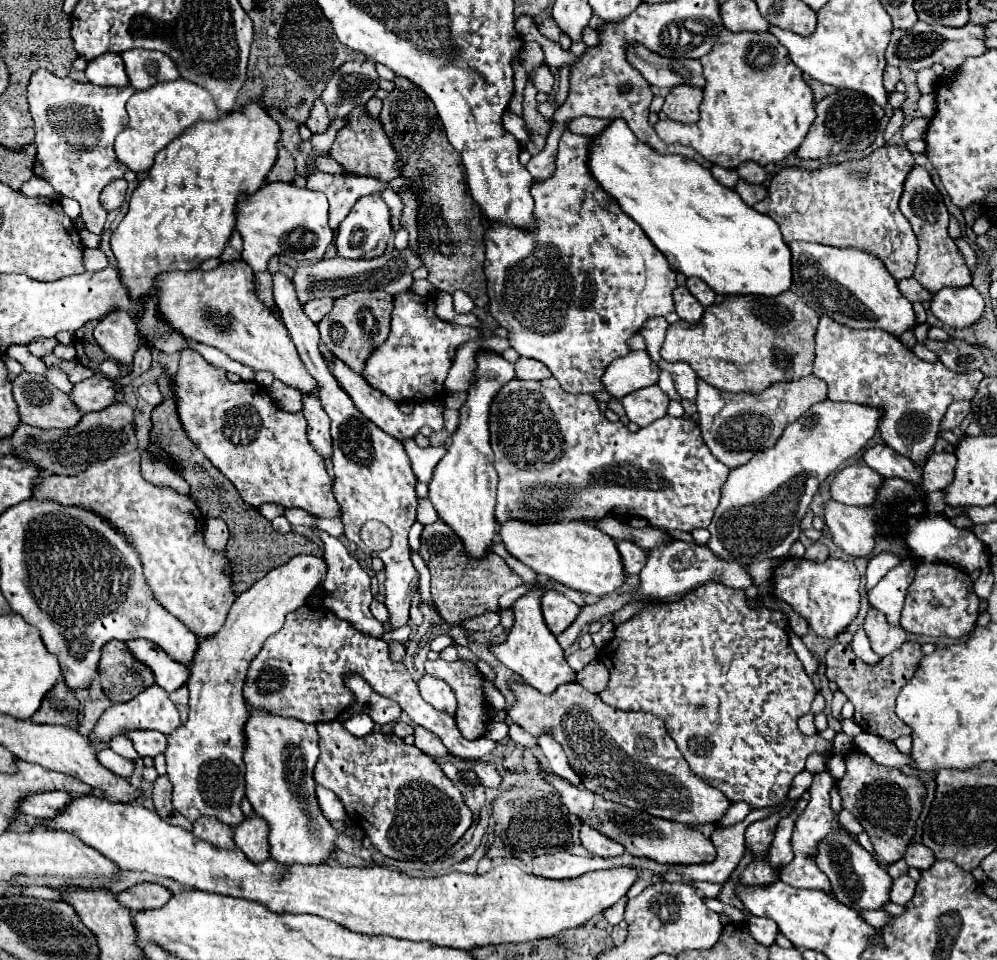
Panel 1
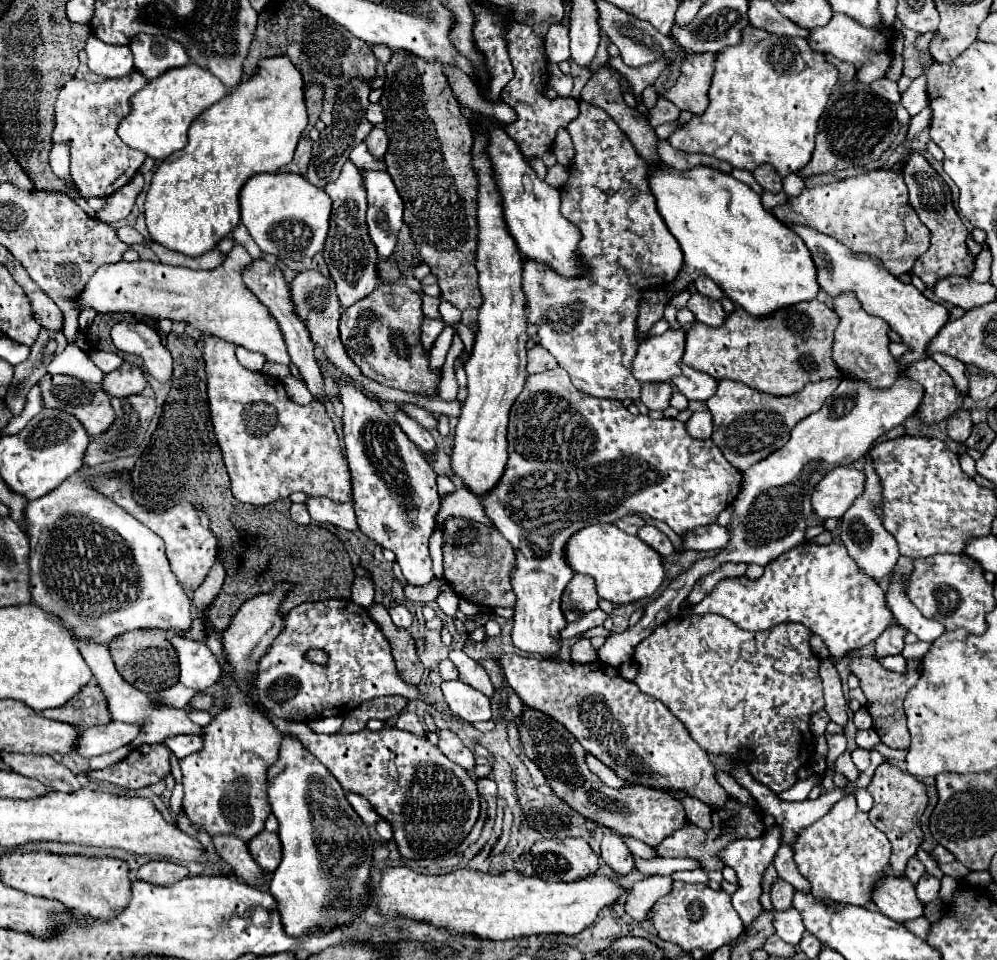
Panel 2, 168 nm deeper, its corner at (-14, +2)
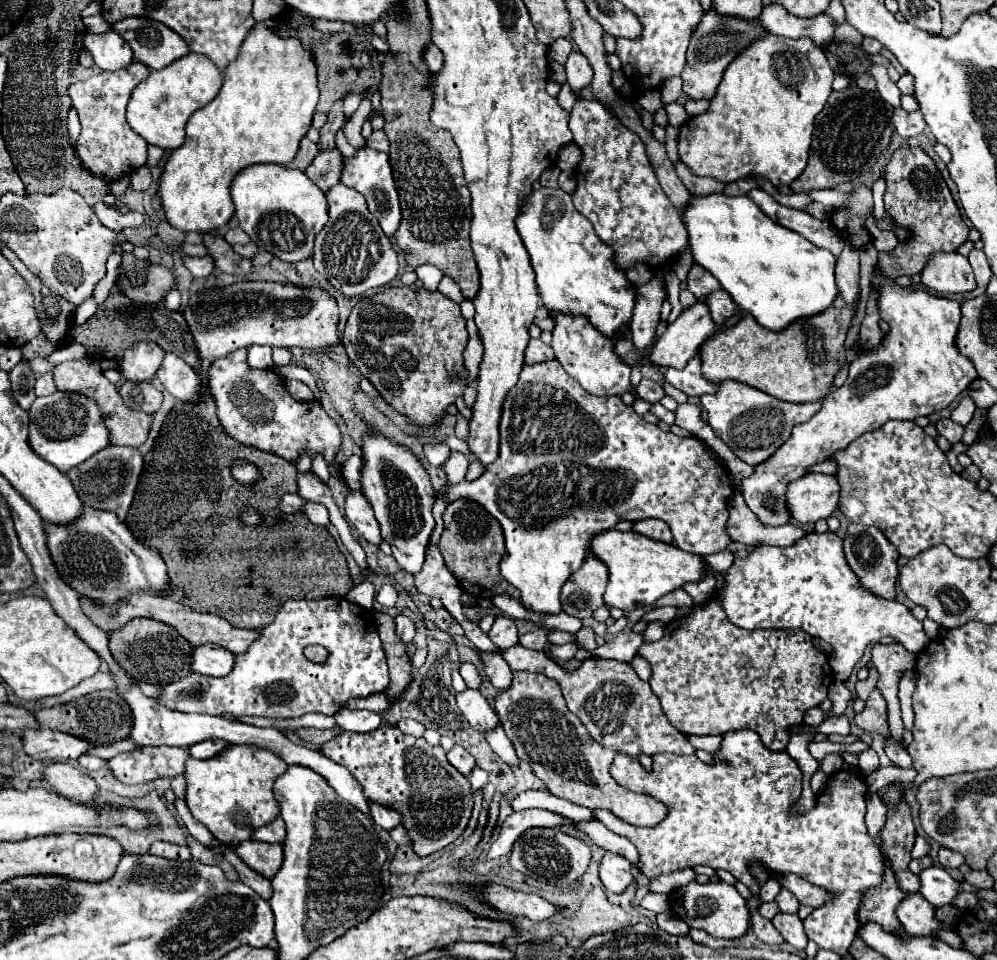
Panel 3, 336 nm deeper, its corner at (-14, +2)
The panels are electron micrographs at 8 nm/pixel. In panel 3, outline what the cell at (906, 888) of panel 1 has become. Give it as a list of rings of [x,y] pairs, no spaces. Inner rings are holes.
[[[930,866],[922,870],[920,874],[920,894],[932,904],[932,906],[946,906],[952,902],[956,892],[960,890],[966,892],[977,892],[978,889],[964,882],[956,882],[944,868],[940,866]]]

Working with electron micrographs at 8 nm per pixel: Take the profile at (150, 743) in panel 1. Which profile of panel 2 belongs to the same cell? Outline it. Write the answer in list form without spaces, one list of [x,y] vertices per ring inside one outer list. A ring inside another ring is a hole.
[[[184,734],[184,736],[170,738],[170,740],[166,740],[164,744],[166,744],[178,758],[186,758],[186,756],[202,750],[204,738],[202,738],[202,736],[194,736],[194,734],[190,734],[190,736]]]

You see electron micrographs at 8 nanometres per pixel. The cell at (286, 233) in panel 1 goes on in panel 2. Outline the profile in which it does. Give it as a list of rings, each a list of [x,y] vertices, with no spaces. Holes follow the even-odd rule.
[[[256,174],[240,190],[242,224],[248,228],[250,236],[262,248],[262,252],[274,254],[280,260],[300,260],[304,256],[322,252],[328,236],[330,210],[330,196],[300,174]]]

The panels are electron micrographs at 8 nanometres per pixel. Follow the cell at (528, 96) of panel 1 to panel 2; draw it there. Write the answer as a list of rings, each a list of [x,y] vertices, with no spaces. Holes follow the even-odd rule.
[[[562,128],[556,136],[556,142],[552,146],[552,152],[556,154],[558,162],[564,164],[564,166],[570,166],[572,158],[574,158],[574,148],[572,148],[572,140],[570,140],[570,134]]]

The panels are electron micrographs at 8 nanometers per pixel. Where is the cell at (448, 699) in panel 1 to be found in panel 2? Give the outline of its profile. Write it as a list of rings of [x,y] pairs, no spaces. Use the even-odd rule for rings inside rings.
[[[450,680],[450,682],[442,682],[442,692],[448,706],[466,722],[474,724],[492,718],[488,696],[474,690],[472,686],[460,680]]]

